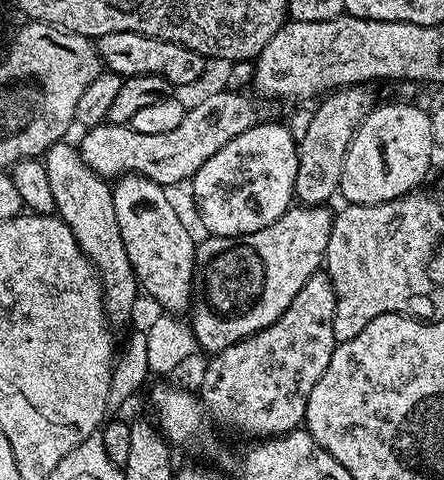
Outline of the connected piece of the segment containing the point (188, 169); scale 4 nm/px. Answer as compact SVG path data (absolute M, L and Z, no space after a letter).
M193 104L175 130L163 135L145 135L127 125L101 123L91 126L78 150L81 159L98 177L112 181L127 175L139 175L163 187L189 180L200 166L229 142L228 133L204 131L204 118L198 119L201 104Z

